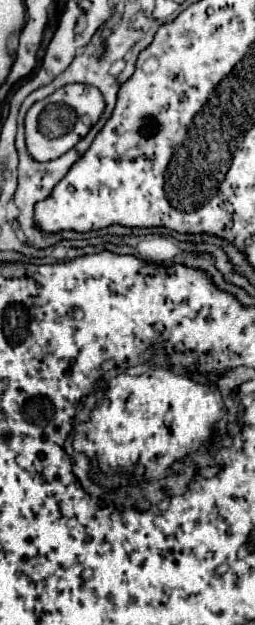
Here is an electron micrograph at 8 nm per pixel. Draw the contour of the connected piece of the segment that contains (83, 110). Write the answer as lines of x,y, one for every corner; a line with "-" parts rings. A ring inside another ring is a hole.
68,84
50,94
48,98
36,102
24,120
26,126
26,146
32,158
38,162
48,162
54,158
60,158
68,150
72,150
88,132
90,128
100,120
100,114
104,112
104,96
96,86
90,84

